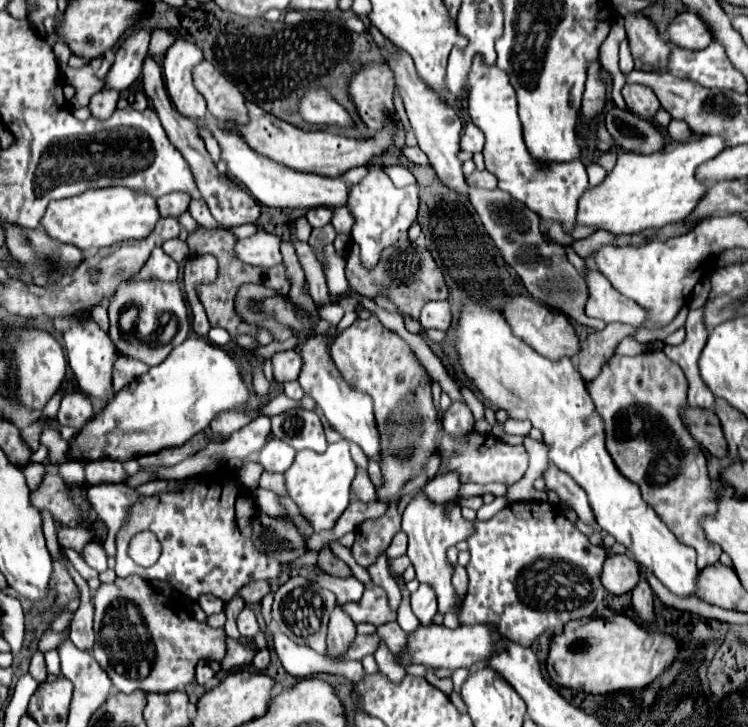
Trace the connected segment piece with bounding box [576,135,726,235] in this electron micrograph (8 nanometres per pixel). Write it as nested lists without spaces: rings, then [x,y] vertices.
[[[692,135],[690,141],[686,143],[676,143],[670,141],[664,151],[652,153],[652,155],[642,155],[642,153],[630,153],[624,151],[618,155],[618,163],[616,167],[606,175],[606,179],[596,185],[596,187],[588,187],[578,203],[578,213],[576,213],[576,225],[586,225],[586,227],[594,227],[594,229],[604,229],[610,231],[612,235],[620,235],[620,233],[640,233],[644,229],[660,229],[668,223],[678,223],[684,217],[688,217],[696,203],[700,201],[700,197],[706,193],[706,185],[700,183],[694,177],[694,171],[698,165],[702,165],[704,161],[714,159],[720,151],[724,151],[724,141],[720,137],[708,135],[708,137],[700,137],[700,135]]]

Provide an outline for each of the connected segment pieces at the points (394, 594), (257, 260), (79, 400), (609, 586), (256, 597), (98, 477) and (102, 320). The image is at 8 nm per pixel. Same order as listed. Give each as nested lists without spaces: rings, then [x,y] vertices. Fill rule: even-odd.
[[[383,553],[378,557],[376,563],[367,570],[373,583],[386,591],[390,607],[398,609],[402,601],[402,595],[396,581],[389,573],[387,561],[388,557]]]
[[[258,231],[256,235],[248,239],[240,239],[236,243],[236,255],[256,267],[274,267],[282,263],[282,253],[280,253],[280,243],[282,239],[278,235]]]
[[[74,391],[64,395],[60,403],[60,411],[58,411],[58,421],[62,425],[82,427],[92,415],[94,415],[94,409],[92,409],[90,397],[82,391]]]
[[[628,555],[608,557],[602,571],[602,583],[608,593],[622,595],[630,593],[640,581],[640,563]]]
[[[256,581],[256,583],[248,583],[240,589],[240,595],[246,599],[246,603],[260,603],[268,593],[272,593],[270,589],[270,581]]]
[[[100,461],[100,463],[92,463],[86,467],[86,479],[88,483],[122,483],[126,481],[128,473],[124,471],[122,463],[116,461]]]
[[[96,305],[94,309],[86,311],[86,313],[84,313],[84,317],[88,317],[88,319],[96,321],[96,323],[100,325],[100,329],[108,333],[108,311],[106,311],[106,307],[102,307],[102,305]]]

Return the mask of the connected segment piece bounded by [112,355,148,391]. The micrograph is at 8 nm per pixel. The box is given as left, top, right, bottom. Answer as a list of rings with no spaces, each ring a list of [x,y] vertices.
[[[118,355],[118,359],[114,361],[114,369],[112,369],[112,389],[120,391],[122,387],[126,387],[128,381],[132,381],[136,375],[142,375],[144,371],[148,371],[148,365],[136,359]]]

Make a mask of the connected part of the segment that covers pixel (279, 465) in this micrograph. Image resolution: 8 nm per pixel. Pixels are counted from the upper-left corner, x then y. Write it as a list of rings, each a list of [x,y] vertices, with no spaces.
[[[272,439],[260,453],[260,465],[270,473],[284,473],[290,467],[294,455],[296,451],[288,443],[282,439]]]

